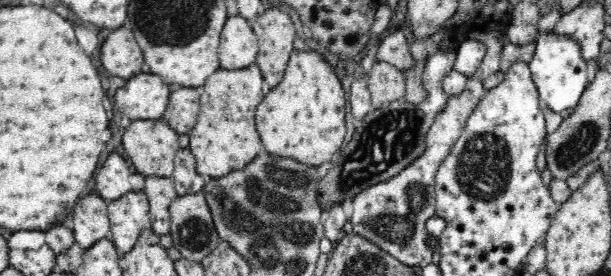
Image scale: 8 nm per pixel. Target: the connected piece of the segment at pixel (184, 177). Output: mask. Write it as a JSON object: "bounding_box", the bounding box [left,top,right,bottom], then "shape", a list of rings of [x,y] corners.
{"bounding_box":[172,147,205,195],"shape":[[[189,147],[177,150],[172,177],[177,195],[199,194],[205,186],[205,177],[197,173],[197,163]]]}

